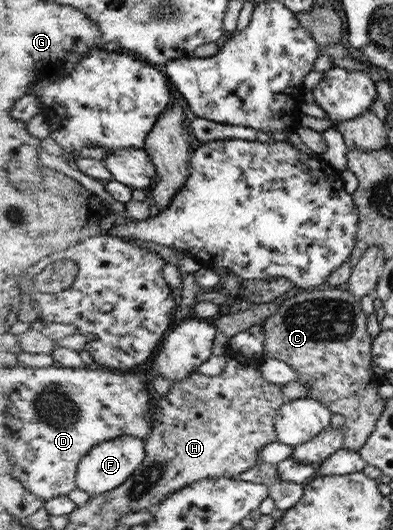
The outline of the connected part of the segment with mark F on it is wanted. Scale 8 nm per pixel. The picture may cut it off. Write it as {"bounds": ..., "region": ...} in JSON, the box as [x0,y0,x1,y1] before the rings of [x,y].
{"bounds":[77,435,148,497],"region":[[[126,435],[111,439],[98,445],[81,461],[77,487],[88,491],[93,497],[113,492],[114,489],[124,485],[142,467],[148,455],[146,438]]]}

